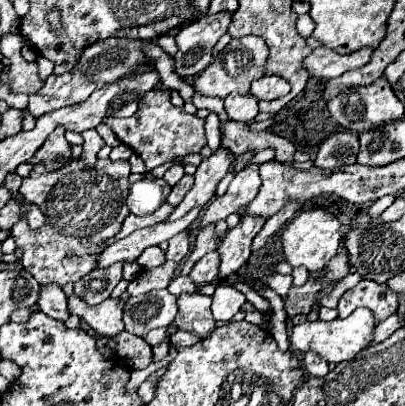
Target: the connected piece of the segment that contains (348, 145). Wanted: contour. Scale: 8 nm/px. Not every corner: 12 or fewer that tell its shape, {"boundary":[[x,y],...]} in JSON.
{"boundary":[[356,132],[324,140],[314,164],[322,170],[356,162]]}

